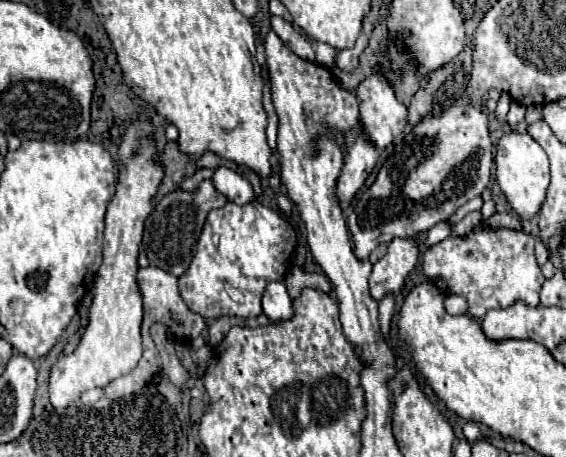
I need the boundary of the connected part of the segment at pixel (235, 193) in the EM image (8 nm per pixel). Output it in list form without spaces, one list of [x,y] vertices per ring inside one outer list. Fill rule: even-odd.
[[[216,168],[212,182],[218,192],[222,192],[230,202],[248,204],[252,202],[252,184],[230,168]]]

